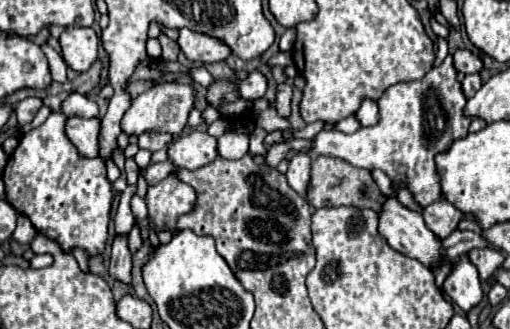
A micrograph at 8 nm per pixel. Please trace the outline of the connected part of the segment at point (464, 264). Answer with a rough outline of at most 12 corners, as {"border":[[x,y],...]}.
{"border":[[456,258],[442,290],[468,312],[482,300],[476,266]]}

